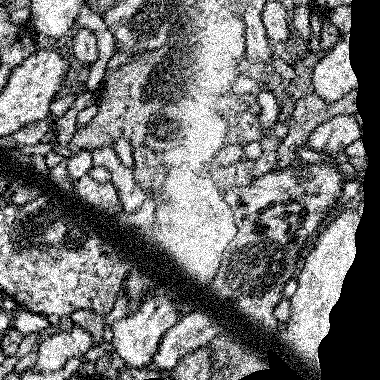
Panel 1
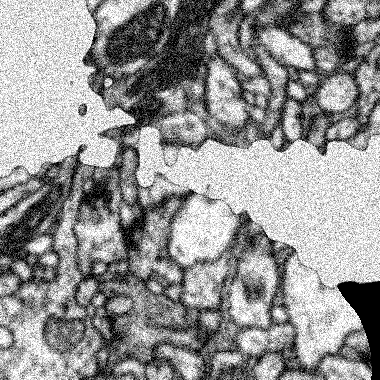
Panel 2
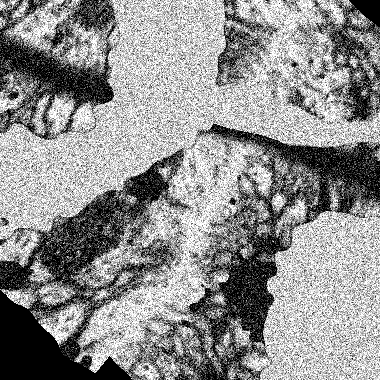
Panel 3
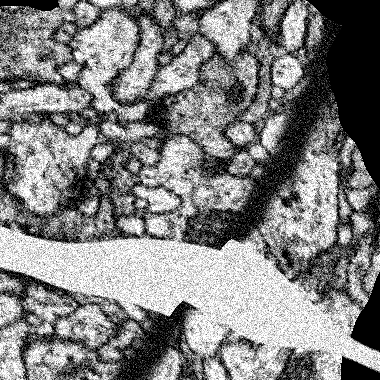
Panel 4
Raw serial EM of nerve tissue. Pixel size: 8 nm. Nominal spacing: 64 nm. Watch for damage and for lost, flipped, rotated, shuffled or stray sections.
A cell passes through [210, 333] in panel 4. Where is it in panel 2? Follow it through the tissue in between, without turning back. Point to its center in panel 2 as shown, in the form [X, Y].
[209, 225]

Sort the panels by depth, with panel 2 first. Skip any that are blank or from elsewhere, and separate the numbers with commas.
2, 1, 3, 4

